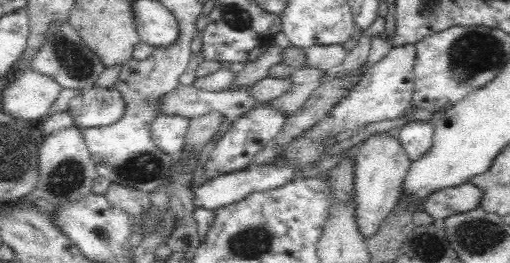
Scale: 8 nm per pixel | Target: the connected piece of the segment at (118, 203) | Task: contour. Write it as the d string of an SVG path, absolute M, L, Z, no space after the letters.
M111 185L104 193L105 199L116 209L129 216L140 216L151 207L151 195L130 187Z

